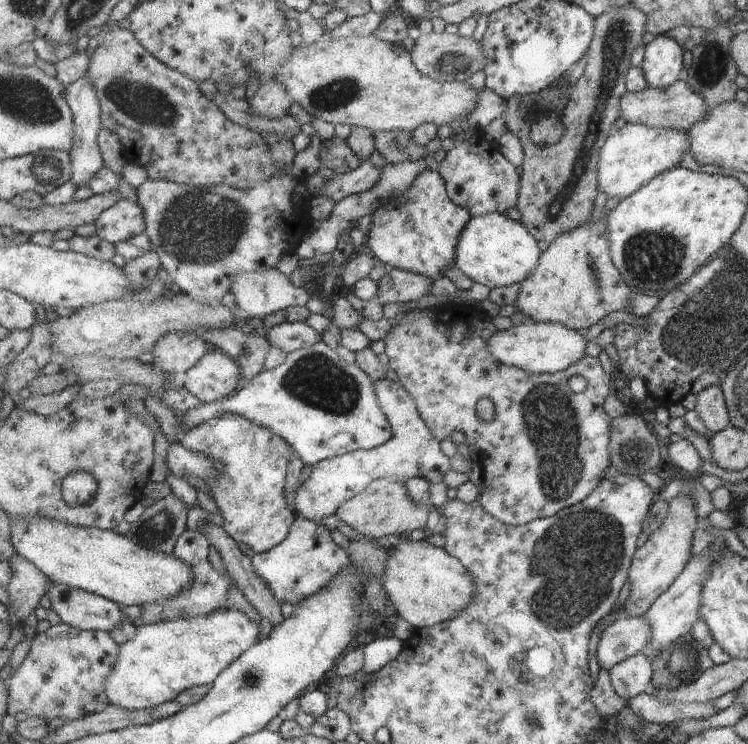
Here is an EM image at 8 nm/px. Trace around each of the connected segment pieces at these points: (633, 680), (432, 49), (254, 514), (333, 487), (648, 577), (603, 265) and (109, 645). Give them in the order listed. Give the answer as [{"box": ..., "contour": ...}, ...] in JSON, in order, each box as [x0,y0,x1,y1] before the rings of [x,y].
[{"box":[610,652,655,701],"contour":[[[644,652],[617,664],[610,670],[610,676],[615,692],[625,701],[655,692],[652,660],[649,660]]]},{"box":[410,32,485,82],"contour":[[[431,32],[429,35],[421,35],[414,40],[410,53],[419,72],[439,82],[464,81],[471,78],[475,72],[485,70],[482,41],[477,42],[472,37],[461,38],[457,34]]]},{"box":[181,414,297,554],"contour":[[[223,414],[219,423],[195,427],[184,433],[181,442],[191,452],[225,462],[226,479],[208,490],[224,515],[223,527],[237,543],[263,554],[287,540],[297,516],[288,506],[285,495],[293,448],[282,437],[239,414]]]},{"box":[295,378,451,523],"contour":[[[383,378],[383,380],[375,382],[375,392],[378,394],[378,402],[382,405],[383,412],[387,415],[387,420],[390,420],[392,426],[391,440],[373,450],[358,450],[345,456],[325,459],[316,464],[308,479],[297,490],[295,510],[305,519],[320,523],[323,522],[323,518],[336,515],[344,502],[359,496],[374,480],[385,478],[385,480],[393,480],[393,482],[399,480],[399,484],[407,484],[412,478],[421,477],[427,478],[433,484],[443,484],[444,474],[451,471],[449,458],[441,452],[440,440],[437,440],[431,434],[429,426],[427,426],[425,419],[421,416],[417,403],[413,400],[409,391],[400,382]]]},{"box":[624,494,699,618],"contour":[[[679,494],[668,502],[667,514],[659,528],[649,533],[648,540],[635,553],[628,583],[630,594],[624,604],[626,616],[641,618],[650,610],[663,591],[670,587],[690,558],[691,540],[699,528],[689,494]]]},{"box":[515,212,636,332],"contour":[[[606,212],[606,218],[590,220],[587,224],[582,224],[581,228],[565,232],[553,244],[550,244],[545,252],[542,252],[537,270],[522,282],[519,300],[515,304],[521,314],[525,314],[529,320],[563,324],[578,332],[578,330],[585,330],[599,324],[611,312],[621,310],[621,312],[629,313],[629,300],[636,290],[627,284],[611,258],[609,230],[607,230],[608,213]]]},{"box":[7,622,119,722],"contour":[[[63,622],[35,634],[31,648],[9,680],[7,713],[18,721],[59,718],[73,722],[99,714],[111,705],[107,680],[119,658],[119,644],[110,632],[86,631]]]}]

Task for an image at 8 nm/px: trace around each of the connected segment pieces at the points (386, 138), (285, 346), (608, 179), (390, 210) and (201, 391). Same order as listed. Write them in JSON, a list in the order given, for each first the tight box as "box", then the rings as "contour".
[{"box":[374,131,428,163],"contour":[[[374,131],[377,152],[387,163],[415,162],[428,156],[427,149],[413,140],[412,132]]]},{"box":[263,321,321,353],"contour":[[[305,321],[278,323],[273,328],[264,329],[263,332],[272,346],[287,353],[313,346],[321,340],[321,334]]]},{"box":[597,123,689,201],"contour":[[[626,123],[610,135],[602,148],[597,174],[599,193],[603,192],[607,198],[617,197],[619,201],[629,198],[661,172],[677,167],[681,154],[685,154],[687,150],[689,142],[683,130]]]},{"box":[367,167,473,280],"contour":[[[427,167],[405,194],[383,202],[372,216],[367,251],[393,268],[429,276],[431,280],[443,278],[444,270],[457,266],[457,244],[473,217],[467,208],[451,200],[446,184],[439,171]]]},{"box":[183,351,241,404],"contour":[[[209,351],[197,366],[186,372],[183,386],[201,403],[211,404],[233,394],[239,380],[241,369],[237,362],[223,352]]]}]

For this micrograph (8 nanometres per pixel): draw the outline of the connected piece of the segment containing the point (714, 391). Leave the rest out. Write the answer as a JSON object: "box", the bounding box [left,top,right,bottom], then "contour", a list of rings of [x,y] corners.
{"box":[694,385,731,434],"contour":[[[718,385],[707,386],[696,394],[694,410],[712,434],[731,426],[724,396]]]}

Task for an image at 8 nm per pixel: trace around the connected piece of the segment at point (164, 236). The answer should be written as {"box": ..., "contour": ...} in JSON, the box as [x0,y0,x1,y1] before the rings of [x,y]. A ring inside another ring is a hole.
{"box":[137,134,312,306],"contour":[[[279,134],[264,136],[279,172],[275,178],[259,182],[249,190],[231,188],[227,184],[214,187],[193,187],[171,180],[147,179],[137,191],[137,201],[143,208],[146,220],[146,234],[155,252],[159,254],[162,268],[169,274],[180,292],[187,293],[199,302],[209,306],[219,306],[223,296],[231,290],[235,276],[245,272],[265,272],[275,268],[285,254],[295,254],[296,248],[310,233],[309,222],[312,218],[308,211],[295,206],[295,188],[299,179],[291,176],[291,168],[298,153],[291,140]]]}

